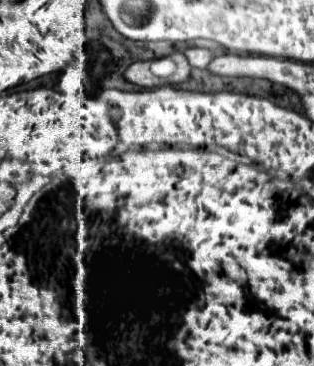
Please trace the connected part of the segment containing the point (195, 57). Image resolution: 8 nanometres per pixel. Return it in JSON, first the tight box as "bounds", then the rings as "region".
{"bounds":[185,47,213,69],"region":[[[191,47],[185,51],[187,61],[191,63],[191,67],[199,67],[205,69],[209,65],[209,61],[213,59],[213,53],[209,49],[199,49],[199,47]]]}

